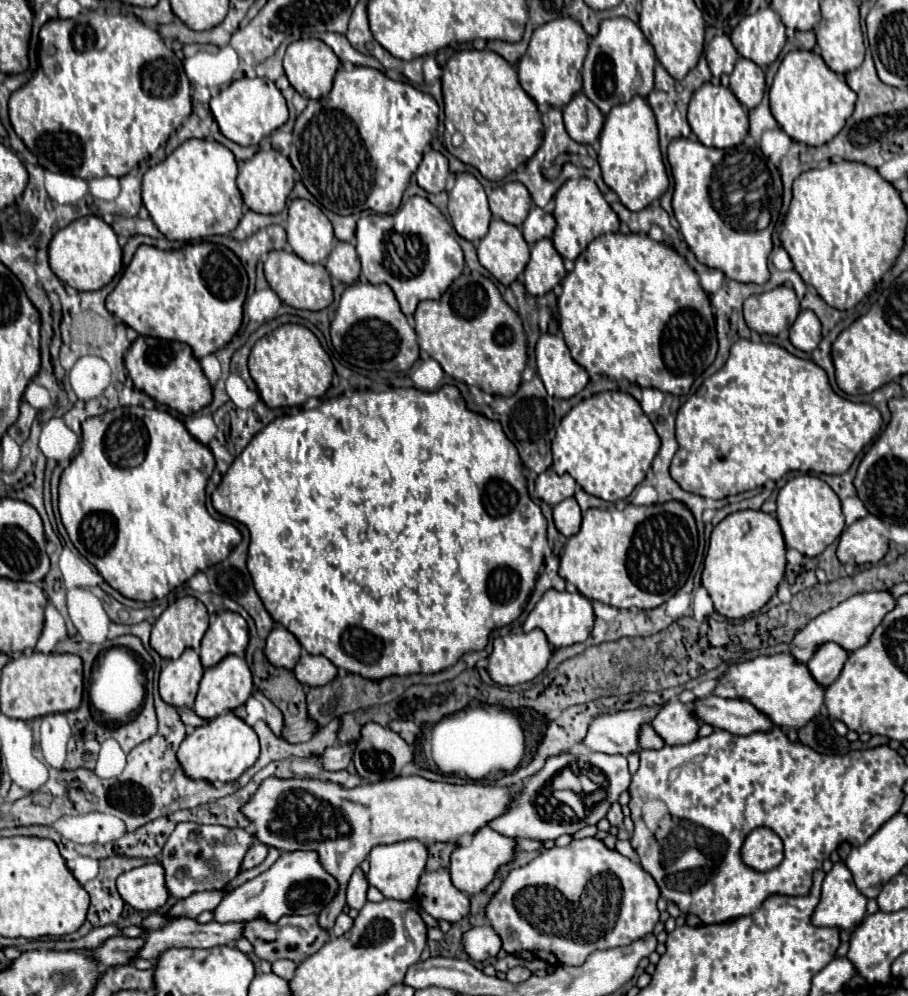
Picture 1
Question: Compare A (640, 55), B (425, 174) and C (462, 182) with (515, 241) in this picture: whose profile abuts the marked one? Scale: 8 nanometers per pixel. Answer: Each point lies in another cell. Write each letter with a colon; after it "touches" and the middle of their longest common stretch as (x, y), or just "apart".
A: apart
B: apart
C: touches (486, 232)

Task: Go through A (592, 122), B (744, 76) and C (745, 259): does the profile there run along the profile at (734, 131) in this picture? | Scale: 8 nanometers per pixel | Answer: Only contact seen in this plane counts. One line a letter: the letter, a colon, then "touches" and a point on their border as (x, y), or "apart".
A: apart
B: touches (736, 97)
C: touches (715, 146)

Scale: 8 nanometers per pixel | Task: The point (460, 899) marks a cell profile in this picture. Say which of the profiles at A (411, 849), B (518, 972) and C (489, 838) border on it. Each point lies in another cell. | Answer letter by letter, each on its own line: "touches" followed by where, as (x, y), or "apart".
A: touches (416, 885)
B: apart
C: touches (453, 884)

